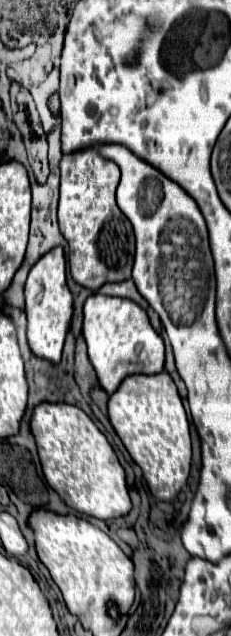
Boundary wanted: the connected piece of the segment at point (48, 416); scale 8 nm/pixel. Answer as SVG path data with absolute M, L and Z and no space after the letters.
M41 402L35 406L29 424L37 442L43 476L69 508L99 520L117 518L131 510L125 470L107 438L81 408L65 402Z

